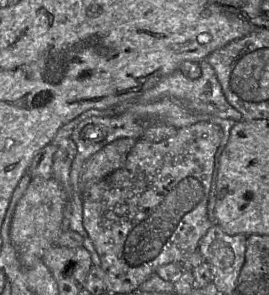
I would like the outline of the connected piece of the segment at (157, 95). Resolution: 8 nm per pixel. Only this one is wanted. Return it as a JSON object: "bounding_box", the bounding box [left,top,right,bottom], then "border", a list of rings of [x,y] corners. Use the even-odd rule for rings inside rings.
{"bounding_box":[135,59,243,122],"border":[[[204,59],[199,62],[201,75],[197,79],[189,79],[176,70],[172,74],[163,77],[155,87],[144,92],[135,100],[138,104],[153,104],[167,100],[183,108],[189,115],[211,115],[223,119],[231,119],[235,122],[242,121],[243,117],[226,100],[221,85],[217,79],[216,72],[209,62]]]}

